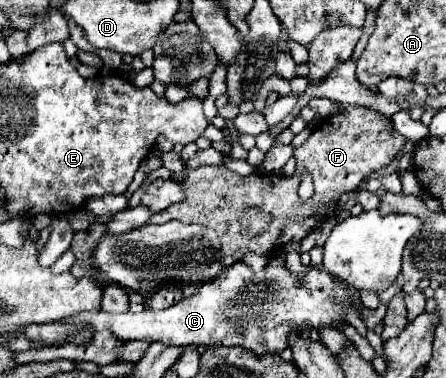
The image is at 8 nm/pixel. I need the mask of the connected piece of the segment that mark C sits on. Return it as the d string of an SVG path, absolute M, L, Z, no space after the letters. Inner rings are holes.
M236 262L234 266L228 266L218 278L204 282L196 294L162 312L78 312L58 322L30 324L26 326L24 336L38 346L56 346L66 342L70 334L76 334L82 328L90 328L92 332L110 330L120 342L148 340L162 342L166 346L192 344L204 348L242 346L262 356L280 354L286 350L290 346L290 334L302 332L304 328L336 328L334 324L340 322L336 316L344 316L344 306L356 306L354 290L350 290L342 280L334 278L322 268L308 266L302 274L294 274L286 266L266 264L260 272L252 272L248 264ZM268 276L272 276L272 280L268 280Z

